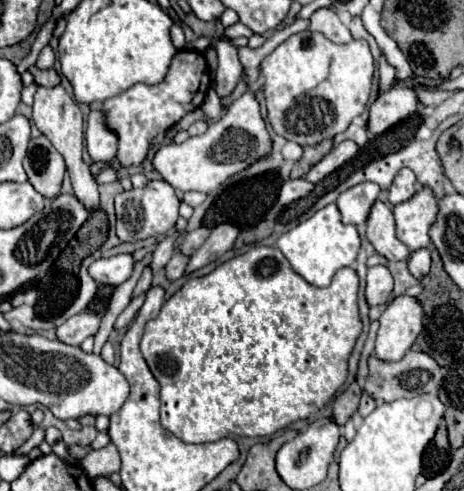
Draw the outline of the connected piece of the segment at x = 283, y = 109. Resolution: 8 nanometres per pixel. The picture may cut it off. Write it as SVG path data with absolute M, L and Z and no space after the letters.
M303 30L281 42L263 62L263 92L271 128L301 146L317 144L345 132L351 120L363 114L373 78L373 56L365 40L335 44L319 32Z

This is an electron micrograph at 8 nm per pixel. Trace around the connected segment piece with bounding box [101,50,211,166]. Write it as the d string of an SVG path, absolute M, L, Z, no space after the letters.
M181 50L173 56L171 66L163 82L159 84L135 84L129 90L113 96L101 104L101 110L107 114L111 128L119 136L117 158L123 166L139 166L147 154L151 140L177 124L187 112L201 106L207 86L209 86L209 66L201 52Z

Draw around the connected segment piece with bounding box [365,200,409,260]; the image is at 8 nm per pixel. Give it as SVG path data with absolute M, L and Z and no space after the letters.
M375 200L375 204L371 206L365 236L387 260L407 260L409 248L397 240L393 212L385 202Z

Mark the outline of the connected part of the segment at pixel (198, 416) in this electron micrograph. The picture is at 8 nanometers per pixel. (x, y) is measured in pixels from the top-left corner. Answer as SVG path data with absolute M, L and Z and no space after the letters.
M251 246L245 254L235 256L221 266L217 266L211 274L201 278L189 278L161 308L155 320L149 320L145 326L145 334L141 340L143 358L153 372L155 380L161 384L161 424L165 430L171 430L179 440L189 444L201 442L215 442L225 436L271 436L285 426L305 420L317 410L321 410L341 388L347 378L347 358L355 346L357 336L361 334L361 320L357 310L357 292L359 292L359 278L353 268L341 268L333 276L333 282L325 288L315 288L307 284L299 274L293 272L289 260L281 254L277 246Z

